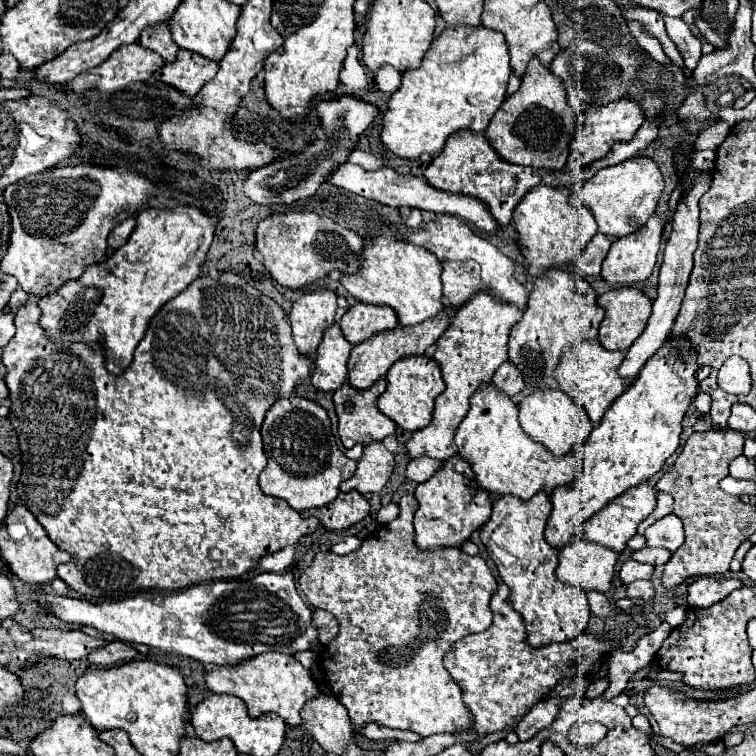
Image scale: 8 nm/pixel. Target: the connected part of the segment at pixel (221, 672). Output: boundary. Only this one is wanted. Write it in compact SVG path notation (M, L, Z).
M274 651L254 655L242 661L240 665L212 667L210 671L206 671L204 681L212 693L230 693L240 697L246 703L250 717L278 713L288 725L300 725L302 705L308 701L308 697L314 697L318 693L312 673L306 667L302 667L300 661L296 661L292 655Z

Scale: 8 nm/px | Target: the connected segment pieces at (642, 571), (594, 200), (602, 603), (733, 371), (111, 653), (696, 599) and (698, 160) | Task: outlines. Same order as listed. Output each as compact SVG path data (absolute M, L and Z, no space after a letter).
M628 559L628 561L622 565L618 577L628 585L628 583L638 581L638 579L650 579L650 577L652 577L652 571L654 571L652 565L644 565L644 563L638 563L638 561L634 561L634 559Z
M636 155L628 161L622 161L620 165L600 169L592 179L576 187L572 193L572 203L586 205L598 221L598 231L618 239L628 235L630 231L632 233L638 231L646 223L646 219L656 209L662 189L664 189L664 181L658 163L646 155Z
M590 591L588 593L588 599L590 599L590 607L592 607L592 613L596 617L606 617L612 613L612 605L608 603L606 595L602 595L600 591Z
M728 357L728 361L720 367L718 387L732 395L746 395L752 391L750 367L738 363L746 363L746 361L742 361L742 357Z
M112 641L106 647L90 653L88 661L96 663L96 665L116 665L120 661L132 661L138 655L138 651L122 641Z
M698 579L688 587L688 605L706 609L738 587L742 587L740 579Z
M712 150L697 151L692 154L690 165L700 171L712 171L715 168L716 153Z

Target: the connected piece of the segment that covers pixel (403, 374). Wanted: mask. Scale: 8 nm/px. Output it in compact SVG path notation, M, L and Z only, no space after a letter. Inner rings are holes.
M410 355L398 359L386 375L388 387L378 397L378 409L390 417L396 425L408 431L424 429L432 421L434 413L434 399L444 391L446 383L442 379L442 371L432 357L426 355Z

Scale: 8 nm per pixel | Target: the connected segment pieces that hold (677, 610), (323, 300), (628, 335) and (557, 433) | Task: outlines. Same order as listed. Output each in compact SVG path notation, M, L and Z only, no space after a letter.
M674 607L664 613L662 621L670 623L672 627L680 627L680 625L684 625L684 617L686 617L686 607Z
M330 289L308 291L292 303L288 321L292 325L292 337L300 353L314 353L326 327L334 323L338 295Z
M618 287L618 289L610 289L604 295L598 297L598 305L604 307L606 315L600 323L598 329L598 341L610 349L610 351L626 351L634 339L638 339L648 323L650 311L652 311L652 301L648 299L646 293L642 293L636 287Z
M538 389L528 397L524 397L518 403L518 407L520 407L522 429L530 437L534 437L534 441L546 445L554 455L564 455L574 445L582 445L588 439L588 433L594 429L584 409L574 399L570 399L562 389Z

